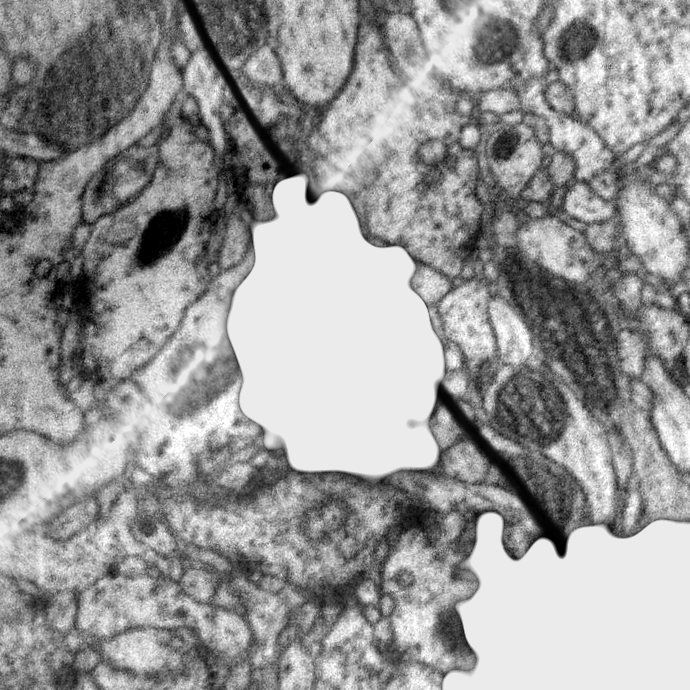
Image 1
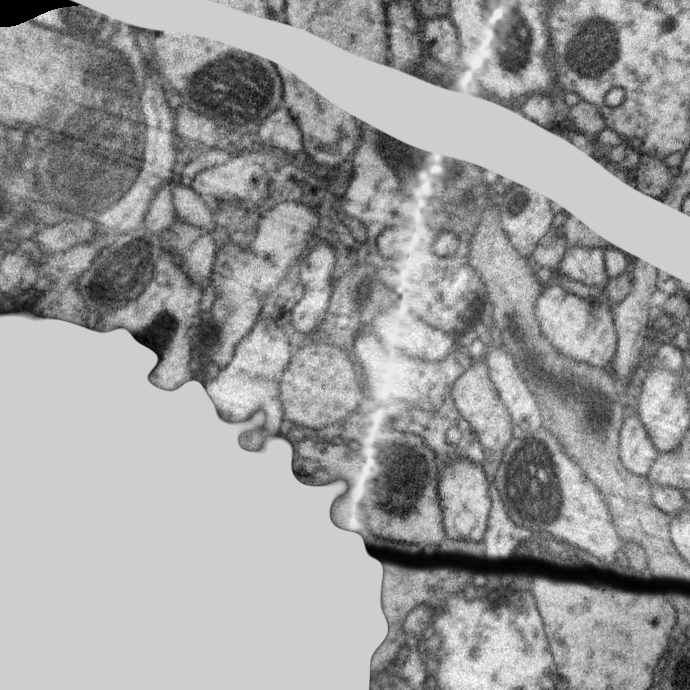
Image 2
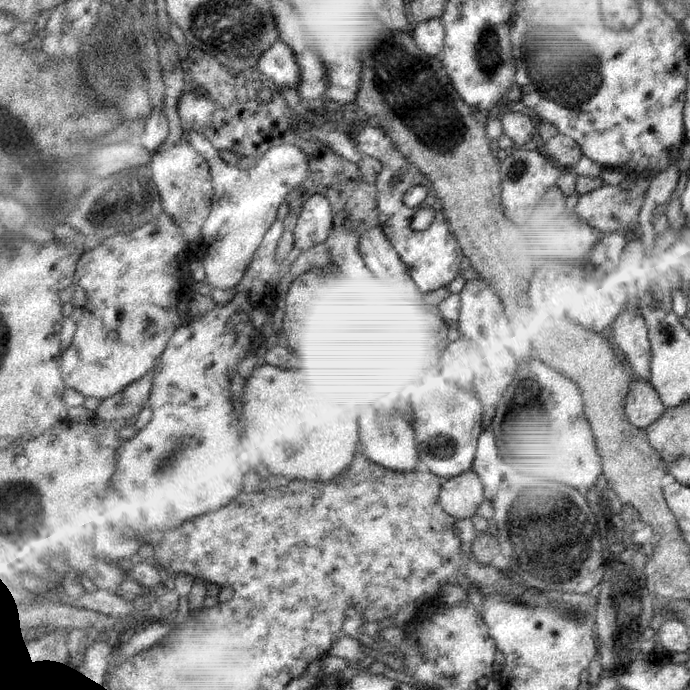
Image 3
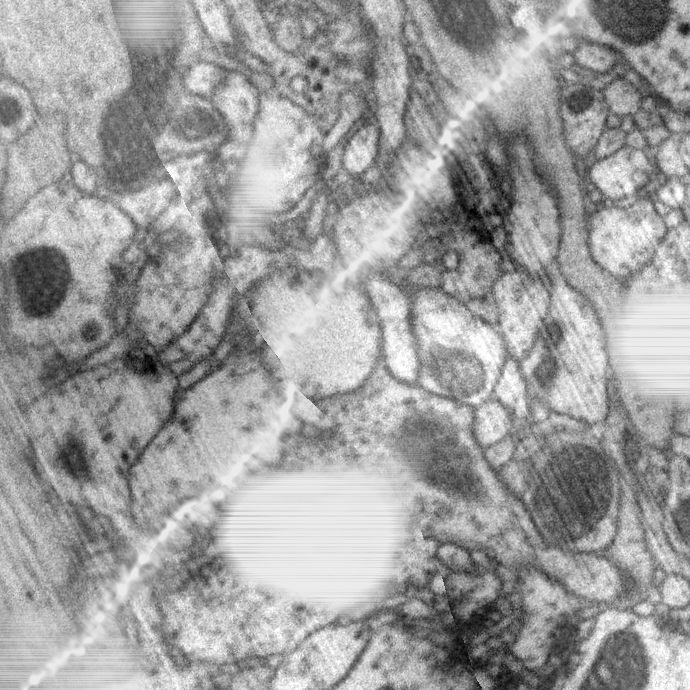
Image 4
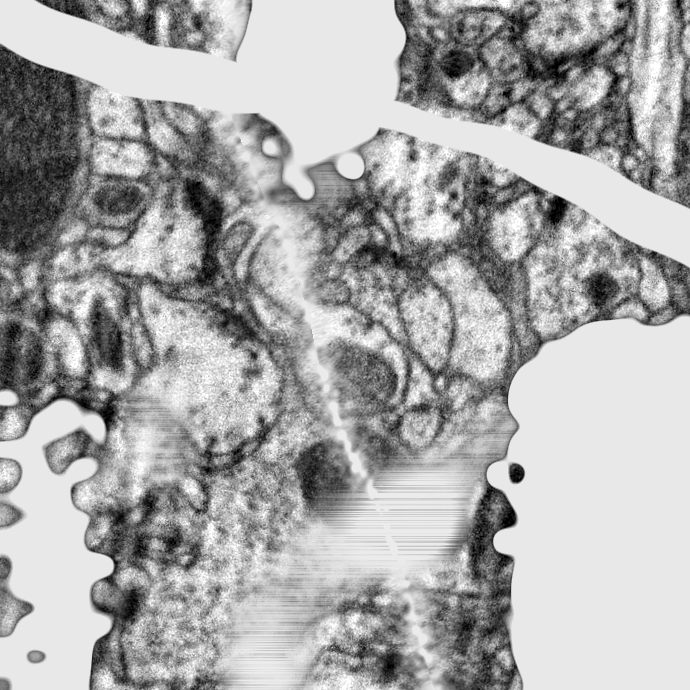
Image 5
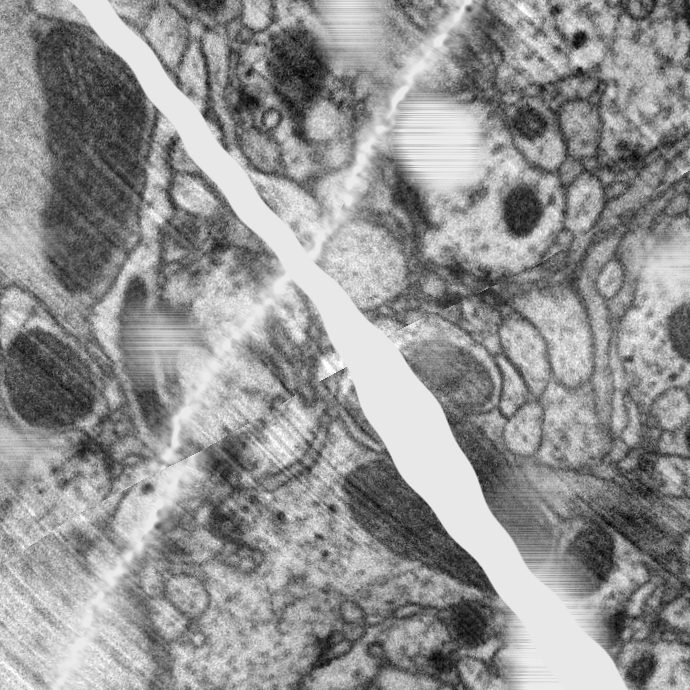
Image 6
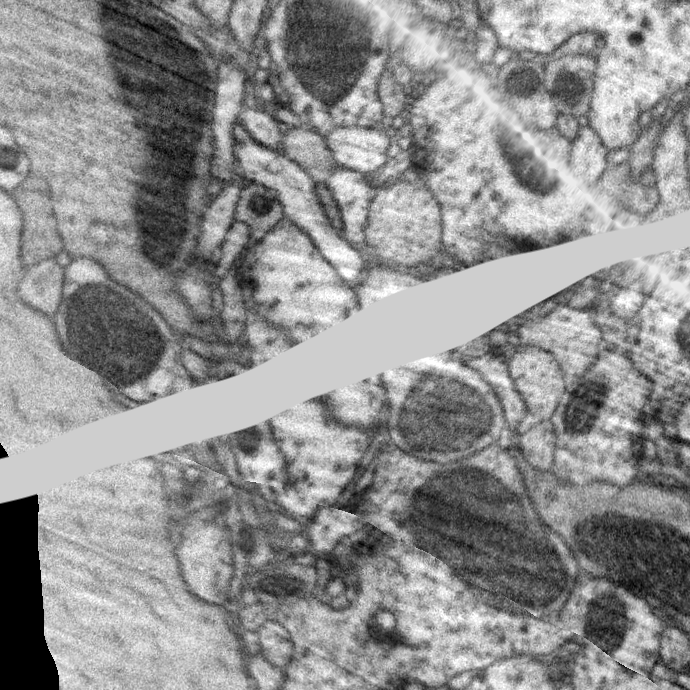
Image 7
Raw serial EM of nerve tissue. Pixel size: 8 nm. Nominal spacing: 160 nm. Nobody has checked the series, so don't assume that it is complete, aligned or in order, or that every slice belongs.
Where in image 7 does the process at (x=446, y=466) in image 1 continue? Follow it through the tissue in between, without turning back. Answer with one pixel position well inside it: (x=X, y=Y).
(x=540, y=443)

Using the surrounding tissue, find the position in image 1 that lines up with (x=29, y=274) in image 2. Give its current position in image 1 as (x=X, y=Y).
(x=31, y=181)

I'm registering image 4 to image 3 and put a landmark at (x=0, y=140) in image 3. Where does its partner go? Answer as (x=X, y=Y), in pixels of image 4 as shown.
(x=73, y=79)

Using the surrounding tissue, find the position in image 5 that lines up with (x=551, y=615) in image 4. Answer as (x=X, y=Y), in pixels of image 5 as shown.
(x=495, y=629)

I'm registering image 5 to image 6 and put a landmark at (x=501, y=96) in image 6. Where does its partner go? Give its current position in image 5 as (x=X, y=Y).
(x=418, y=29)

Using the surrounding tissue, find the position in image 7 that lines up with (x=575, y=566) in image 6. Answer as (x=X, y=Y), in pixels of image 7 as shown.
(x=593, y=613)

